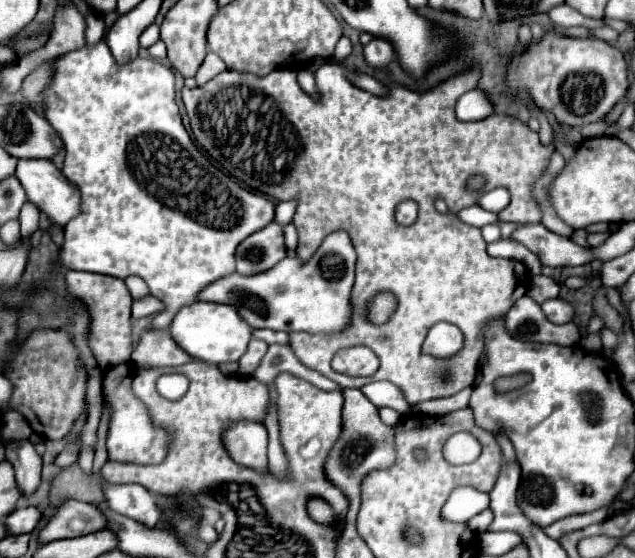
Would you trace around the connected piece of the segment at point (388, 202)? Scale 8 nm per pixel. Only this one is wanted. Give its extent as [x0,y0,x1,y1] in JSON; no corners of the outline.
[182,63,554,405]

